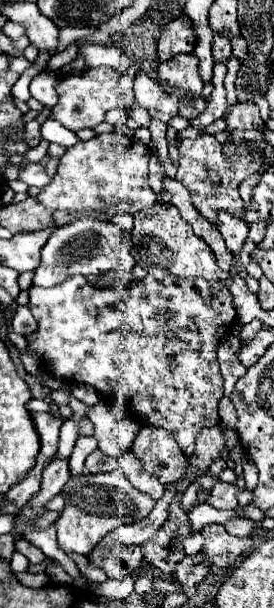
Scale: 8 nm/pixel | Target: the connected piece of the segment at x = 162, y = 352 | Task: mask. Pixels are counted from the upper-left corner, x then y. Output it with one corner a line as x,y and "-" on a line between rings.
71,276
63,284
53,286
53,288
31,286
27,308
33,312
33,316
37,320
37,328
31,334
27,334
29,350
39,354
39,358
43,358
47,370
55,378
61,378
61,380
67,380
67,382
89,384
101,394
117,393
127,398
125,409
132,416
139,416
153,426
161,426
161,428
169,430
177,438
177,444
181,446
183,454
189,454
189,450
193,450
193,438
197,436
197,430
201,430
201,426
213,426
213,424
219,422
217,404
223,396
223,378
221,378
219,362
217,362
217,346
223,340
223,336
227,334
227,328
231,326
231,322
237,320
233,296
221,282
209,282
209,280
203,280
203,278
177,278
177,276
167,276
165,280
157,280
153,276
145,276
143,280
135,280
133,284
127,284
125,288
95,288
95,286
89,284
89,280
85,276

